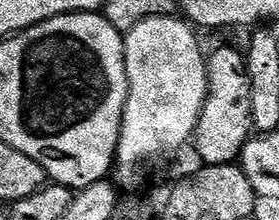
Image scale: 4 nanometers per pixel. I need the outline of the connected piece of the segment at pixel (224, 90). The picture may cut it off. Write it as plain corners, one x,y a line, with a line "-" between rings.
218,47
206,55
206,104
194,126
192,148
207,167
237,164
247,141
252,137
252,93
246,76
244,55
234,47

